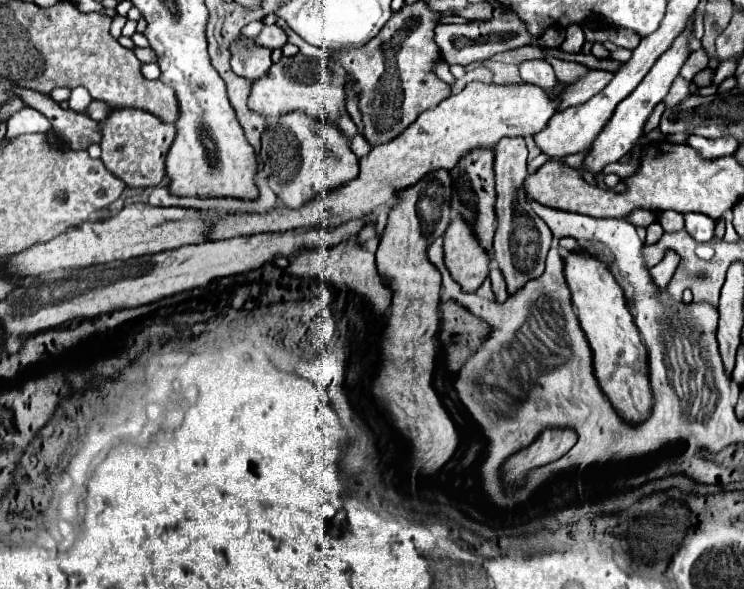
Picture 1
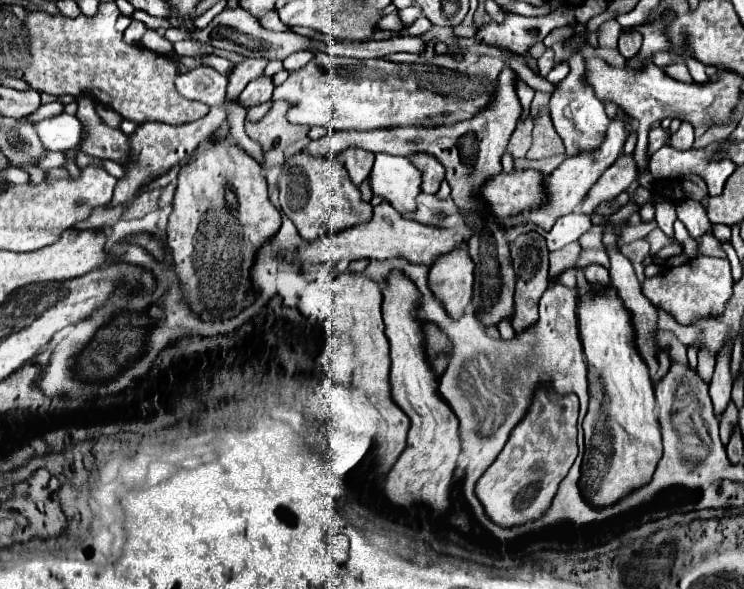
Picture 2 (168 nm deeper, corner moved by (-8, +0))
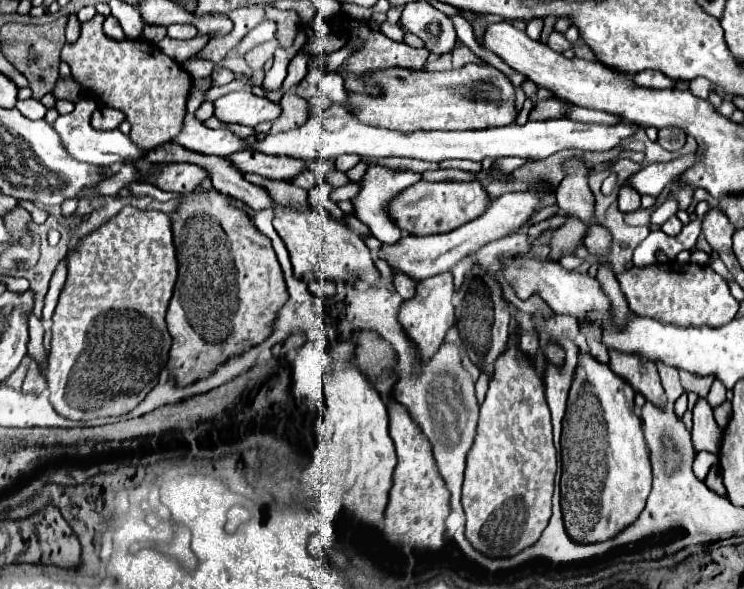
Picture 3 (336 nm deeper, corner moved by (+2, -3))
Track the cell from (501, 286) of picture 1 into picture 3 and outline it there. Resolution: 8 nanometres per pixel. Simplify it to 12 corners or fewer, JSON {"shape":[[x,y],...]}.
{"shape":[[481,372],[476,382],[476,398],[482,403],[490,377]]}

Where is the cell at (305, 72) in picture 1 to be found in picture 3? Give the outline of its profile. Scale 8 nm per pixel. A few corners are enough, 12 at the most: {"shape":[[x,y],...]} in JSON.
{"shape":[[490,64],[364,72],[342,104],[368,126],[480,130],[516,118]]}

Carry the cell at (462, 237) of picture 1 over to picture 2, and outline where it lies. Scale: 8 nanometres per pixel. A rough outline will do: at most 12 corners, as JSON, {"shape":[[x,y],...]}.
{"shape":[[466,249],[442,255],[428,285],[448,317],[472,299],[474,263]]}

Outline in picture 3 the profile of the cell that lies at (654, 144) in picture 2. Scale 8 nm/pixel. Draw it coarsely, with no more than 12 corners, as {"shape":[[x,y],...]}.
{"shape":[[620,184],[618,206],[622,212],[640,208],[640,194]]}

